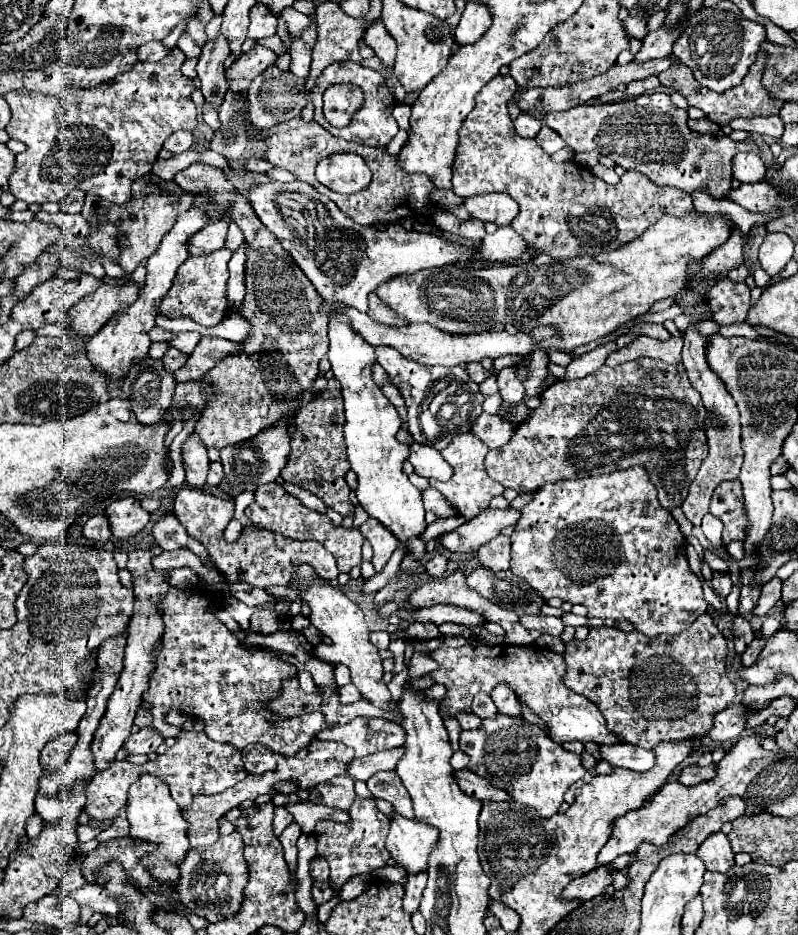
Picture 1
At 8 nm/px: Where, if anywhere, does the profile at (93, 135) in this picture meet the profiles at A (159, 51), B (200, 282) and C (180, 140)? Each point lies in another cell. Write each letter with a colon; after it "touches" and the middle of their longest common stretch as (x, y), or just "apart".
A: touches (153, 61)
B: apart
C: touches (174, 132)

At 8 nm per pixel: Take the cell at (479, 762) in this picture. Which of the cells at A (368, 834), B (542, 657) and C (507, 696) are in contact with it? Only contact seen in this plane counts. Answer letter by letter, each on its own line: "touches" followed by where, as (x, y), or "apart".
A: apart
B: touches (553, 739)
C: touches (510, 716)

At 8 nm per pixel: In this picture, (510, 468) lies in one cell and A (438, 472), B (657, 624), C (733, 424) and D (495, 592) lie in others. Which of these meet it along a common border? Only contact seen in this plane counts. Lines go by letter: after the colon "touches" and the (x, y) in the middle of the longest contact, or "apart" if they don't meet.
A: apart
B: touches (614, 472)
C: touches (699, 467)
D: apart

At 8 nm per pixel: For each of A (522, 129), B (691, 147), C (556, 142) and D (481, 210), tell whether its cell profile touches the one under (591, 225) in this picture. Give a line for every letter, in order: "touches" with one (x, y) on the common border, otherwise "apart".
A: touches (518, 134)
B: touches (658, 184)
C: touches (541, 147)
D: touches (500, 192)

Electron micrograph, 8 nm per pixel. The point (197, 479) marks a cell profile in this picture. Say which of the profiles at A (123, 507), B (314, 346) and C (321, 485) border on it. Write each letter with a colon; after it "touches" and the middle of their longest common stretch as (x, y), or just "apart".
A: apart
B: touches (199, 441)
C: apart

